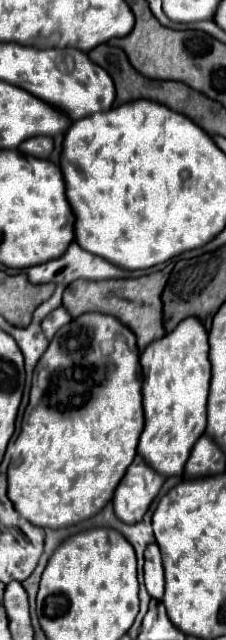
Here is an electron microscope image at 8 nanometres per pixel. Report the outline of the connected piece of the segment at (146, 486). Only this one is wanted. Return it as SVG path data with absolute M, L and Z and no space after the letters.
M137 456L127 468L127 474L119 482L113 496L117 518L123 522L141 522L149 504L159 494L163 482L165 478L155 474L155 470L151 470L151 466L147 466L143 458Z

